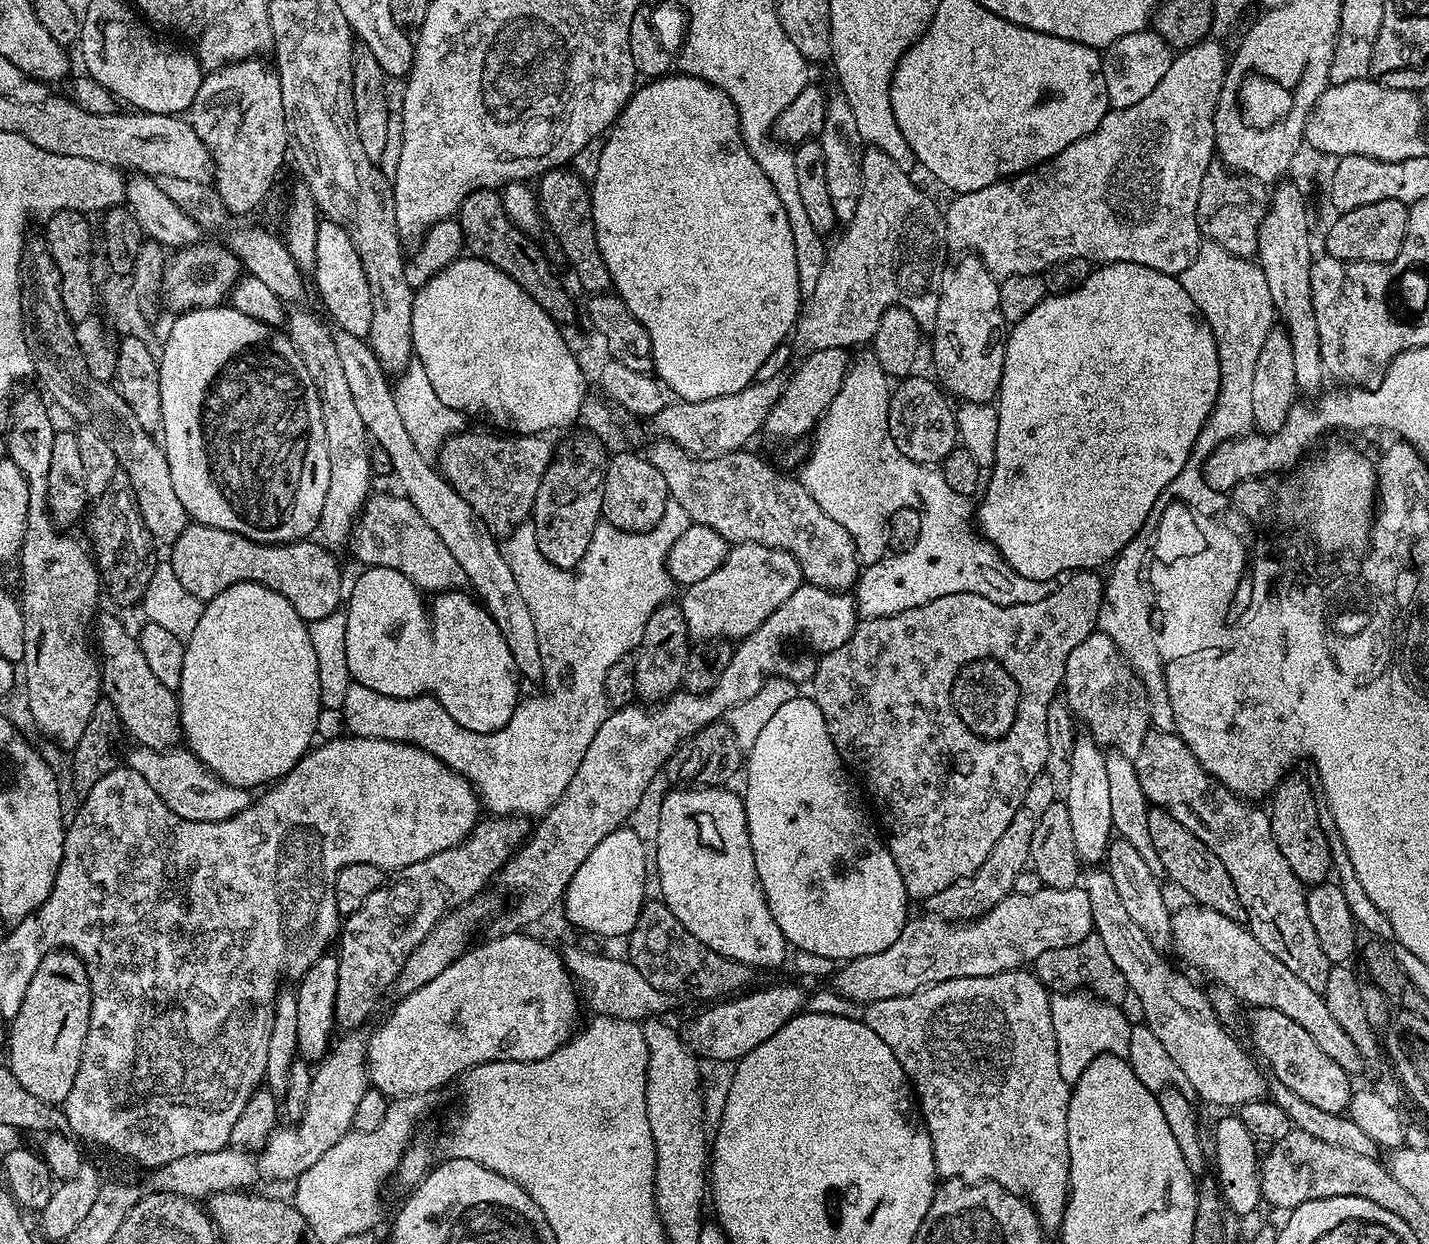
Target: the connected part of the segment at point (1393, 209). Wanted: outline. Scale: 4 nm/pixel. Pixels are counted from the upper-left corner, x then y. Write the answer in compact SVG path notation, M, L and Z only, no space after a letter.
M1383 200L1341 212L1324 236L1323 251L1339 260L1389 264L1400 253L1408 233L1409 205L1402 200Z

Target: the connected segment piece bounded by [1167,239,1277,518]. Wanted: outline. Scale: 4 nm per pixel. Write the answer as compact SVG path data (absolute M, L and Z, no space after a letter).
M1210 239L1201 243L1194 262L1186 266L1178 279L1216 339L1220 393L1214 410L1208 415L1208 421L1194 442L1186 466L1182 466L1182 474L1170 482L1167 492L1172 496L1184 496L1184 500L1196 504L1204 517L1216 518L1224 507L1229 507L1230 500L1225 493L1212 489L1210 481L1204 477L1203 467L1209 463L1214 450L1222 446L1222 442L1235 440L1253 431L1254 366L1258 366L1258 354L1262 354L1262 342L1266 342L1273 330L1277 319L1276 307L1272 305L1270 286L1266 284L1266 274L1260 269L1259 263L1246 256L1230 254L1230 250Z

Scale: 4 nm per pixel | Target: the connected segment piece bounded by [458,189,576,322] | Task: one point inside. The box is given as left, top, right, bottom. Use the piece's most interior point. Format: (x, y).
(490, 234)

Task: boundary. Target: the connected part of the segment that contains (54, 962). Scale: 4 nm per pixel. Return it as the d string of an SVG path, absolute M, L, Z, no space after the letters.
M71 950L47 952L36 973L27 981L22 992L20 1012L14 1017L16 1030L12 1038L10 1067L30 1094L44 1103L59 1106L68 1099L84 1057L84 1048L88 1044L93 1015L94 993L89 965Z

